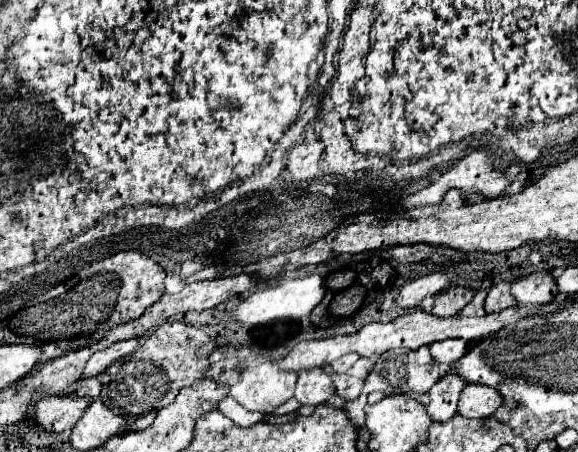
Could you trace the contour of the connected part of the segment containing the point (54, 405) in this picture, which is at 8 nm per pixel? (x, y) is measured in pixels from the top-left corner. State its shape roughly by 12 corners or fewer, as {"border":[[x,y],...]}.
{"border":[[45,395],[35,417],[45,431],[73,429],[89,397]]}

